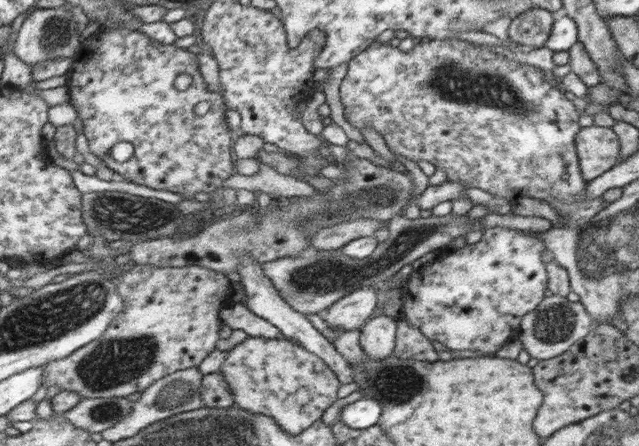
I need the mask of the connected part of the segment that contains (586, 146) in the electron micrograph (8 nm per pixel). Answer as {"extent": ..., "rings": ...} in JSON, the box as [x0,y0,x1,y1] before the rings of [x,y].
{"extent":[576,127,621,181],"rings":[[[582,127],[576,135],[580,173],[587,181],[610,170],[621,156],[620,142],[613,127]]]}

